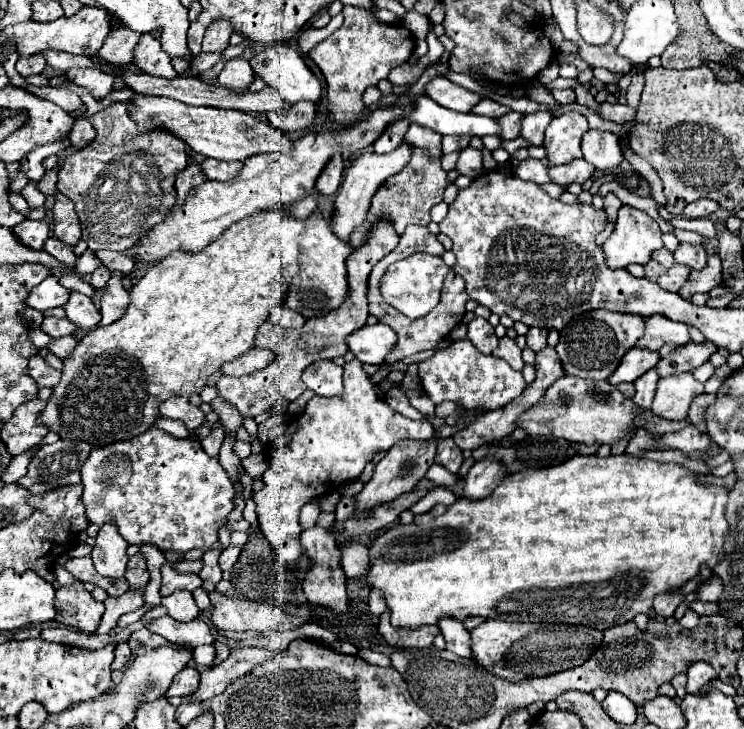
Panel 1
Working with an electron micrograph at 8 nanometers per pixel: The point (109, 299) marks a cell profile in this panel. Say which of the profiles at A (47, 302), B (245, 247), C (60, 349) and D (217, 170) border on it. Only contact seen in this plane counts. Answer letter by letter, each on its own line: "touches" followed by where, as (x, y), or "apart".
A: apart
B: touches (122, 315)
C: apart
D: apart

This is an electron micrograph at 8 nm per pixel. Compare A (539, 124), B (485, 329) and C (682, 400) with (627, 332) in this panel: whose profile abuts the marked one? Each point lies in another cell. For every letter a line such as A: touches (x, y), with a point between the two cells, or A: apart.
A: apart
B: apart
C: apart

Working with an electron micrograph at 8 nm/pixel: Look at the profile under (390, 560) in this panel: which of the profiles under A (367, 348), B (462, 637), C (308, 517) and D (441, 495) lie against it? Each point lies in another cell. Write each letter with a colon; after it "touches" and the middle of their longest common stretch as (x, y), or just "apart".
A: apart
B: touches (449, 615)
C: apart
D: touches (435, 506)

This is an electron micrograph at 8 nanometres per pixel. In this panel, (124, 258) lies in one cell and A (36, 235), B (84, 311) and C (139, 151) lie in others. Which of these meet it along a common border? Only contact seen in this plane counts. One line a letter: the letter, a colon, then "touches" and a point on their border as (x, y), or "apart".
A: apart
B: apart
C: touches (113, 250)

